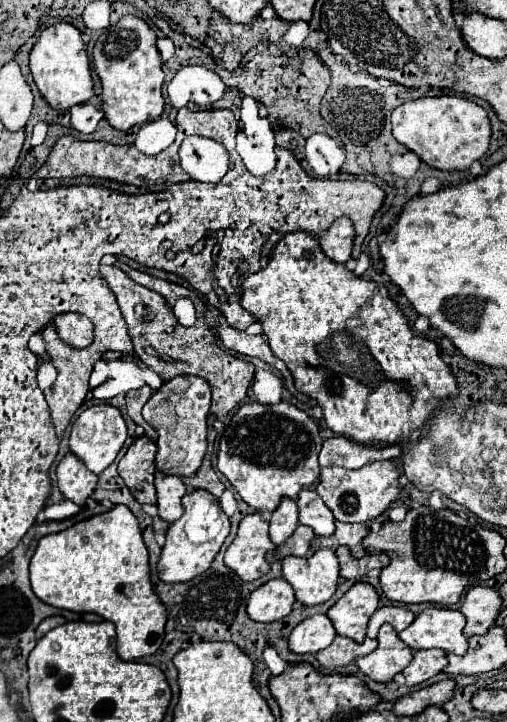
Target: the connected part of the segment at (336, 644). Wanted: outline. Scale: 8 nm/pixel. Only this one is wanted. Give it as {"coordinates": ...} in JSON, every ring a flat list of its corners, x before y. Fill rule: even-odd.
{"coordinates":[[336,636,328,648,324,648,322,652,316,654,316,658,322,668,340,668,340,666,352,664,358,656,370,654,372,650,376,650,376,646,378,646,378,640,366,638,362,644,358,644,350,638]]}

